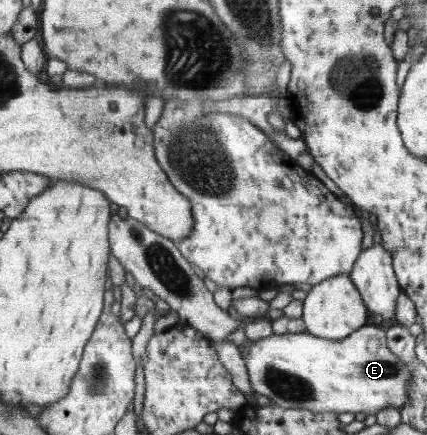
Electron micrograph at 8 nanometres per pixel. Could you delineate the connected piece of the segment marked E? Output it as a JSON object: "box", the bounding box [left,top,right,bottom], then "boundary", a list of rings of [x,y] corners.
{"box":[244,322,411,415],"boundary":[[[371,322],[349,335],[349,338],[341,340],[323,339],[308,332],[293,333],[293,335],[271,334],[269,337],[254,341],[244,358],[253,390],[283,408],[308,409],[314,413],[351,412],[368,415],[377,414],[387,407],[403,409],[407,403],[411,403],[411,392],[409,392],[411,370],[390,350],[385,329]]]}

